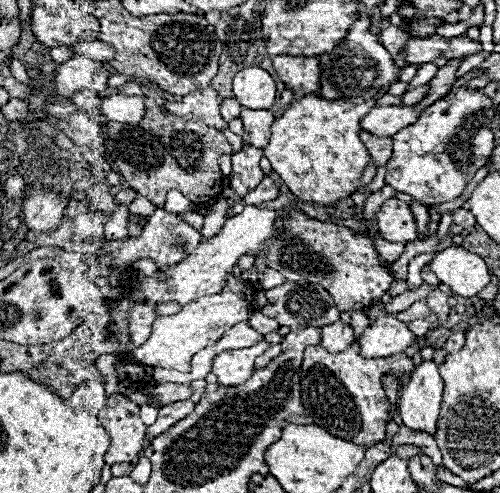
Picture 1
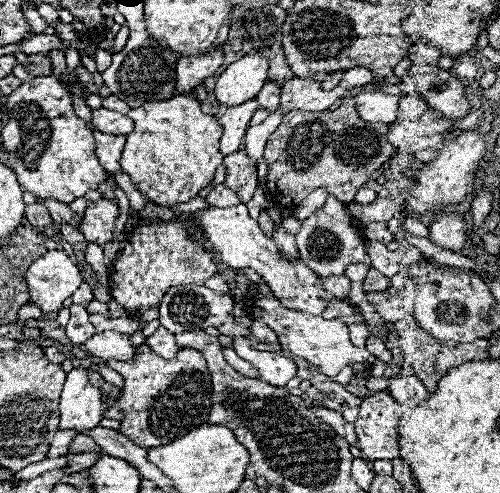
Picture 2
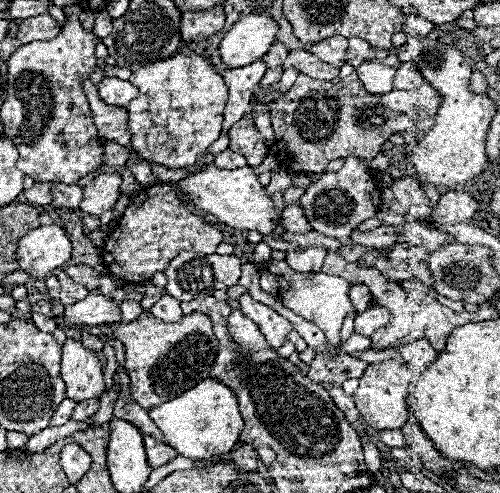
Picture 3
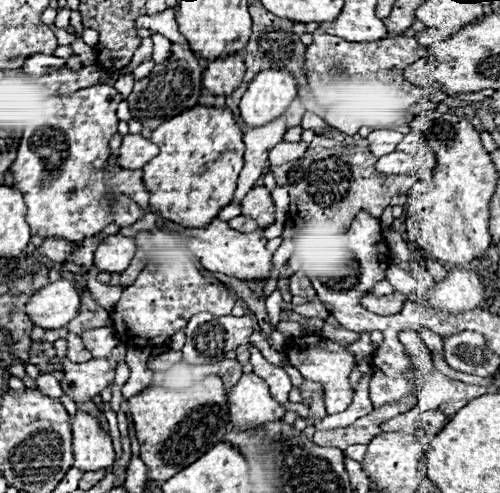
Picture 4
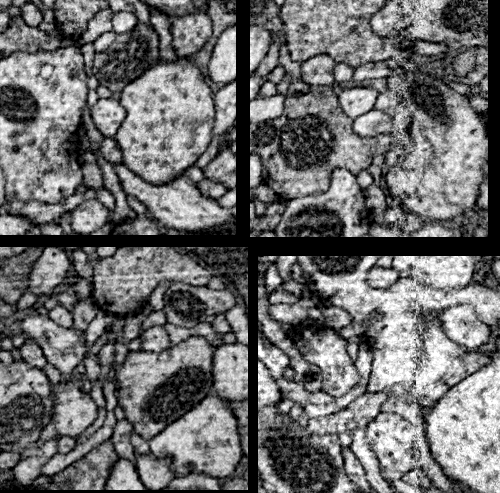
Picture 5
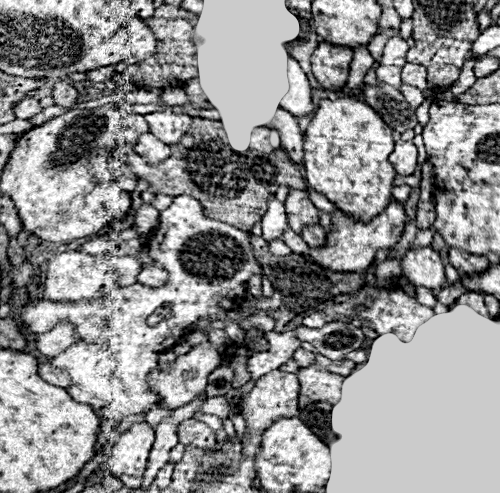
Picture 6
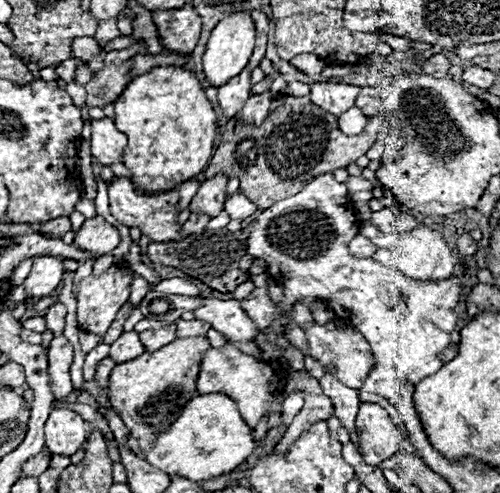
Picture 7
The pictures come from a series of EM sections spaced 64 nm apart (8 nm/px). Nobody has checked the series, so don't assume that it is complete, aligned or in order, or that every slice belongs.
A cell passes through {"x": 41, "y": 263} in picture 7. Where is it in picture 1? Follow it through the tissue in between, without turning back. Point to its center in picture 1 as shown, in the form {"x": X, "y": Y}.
{"x": 466, "y": 273}

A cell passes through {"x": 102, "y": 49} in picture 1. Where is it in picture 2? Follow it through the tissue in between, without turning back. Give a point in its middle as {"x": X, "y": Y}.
{"x": 426, "y": 54}

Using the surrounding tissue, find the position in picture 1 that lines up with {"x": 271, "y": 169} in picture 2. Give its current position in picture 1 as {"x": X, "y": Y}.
{"x": 219, "y": 171}

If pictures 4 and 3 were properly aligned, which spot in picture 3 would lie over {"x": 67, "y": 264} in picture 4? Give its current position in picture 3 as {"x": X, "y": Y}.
{"x": 59, "y": 208}

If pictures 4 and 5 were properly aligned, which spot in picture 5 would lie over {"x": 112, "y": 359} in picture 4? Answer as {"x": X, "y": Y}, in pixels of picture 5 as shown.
{"x": 94, "y": 324}

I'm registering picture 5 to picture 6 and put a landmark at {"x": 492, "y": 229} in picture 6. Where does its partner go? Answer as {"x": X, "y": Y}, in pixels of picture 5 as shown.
{"x": 22, "y": 180}

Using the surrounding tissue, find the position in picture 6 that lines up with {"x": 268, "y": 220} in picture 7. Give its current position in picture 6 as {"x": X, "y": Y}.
{"x": 247, "y": 241}

